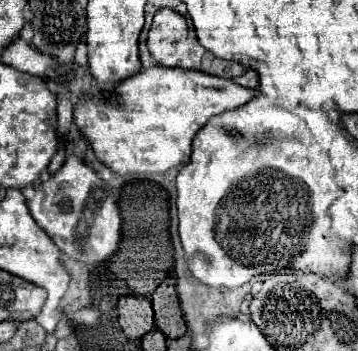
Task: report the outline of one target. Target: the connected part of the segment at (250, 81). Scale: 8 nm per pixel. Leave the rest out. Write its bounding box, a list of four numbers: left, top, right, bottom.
[233,70,257,90]

